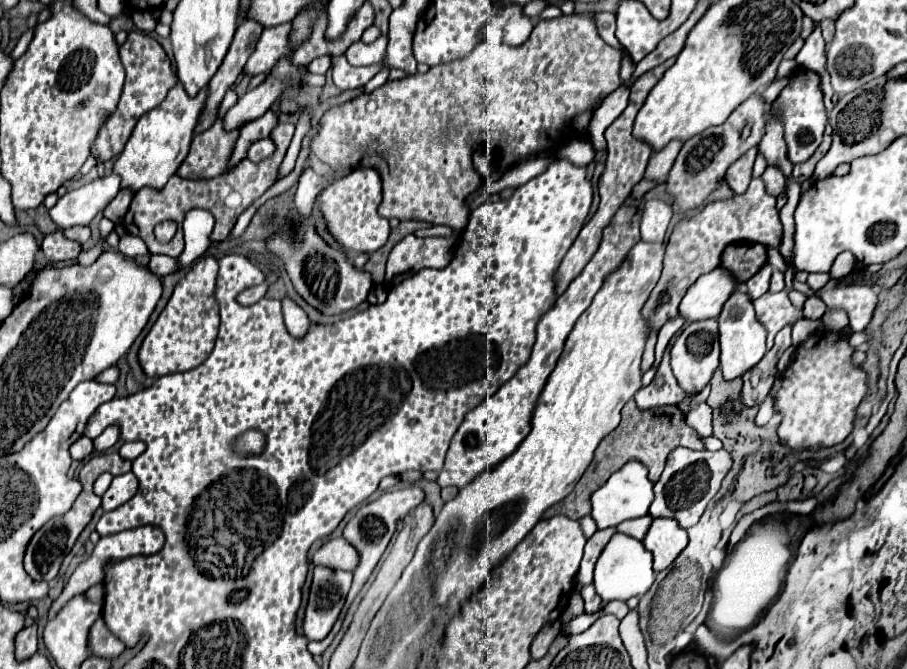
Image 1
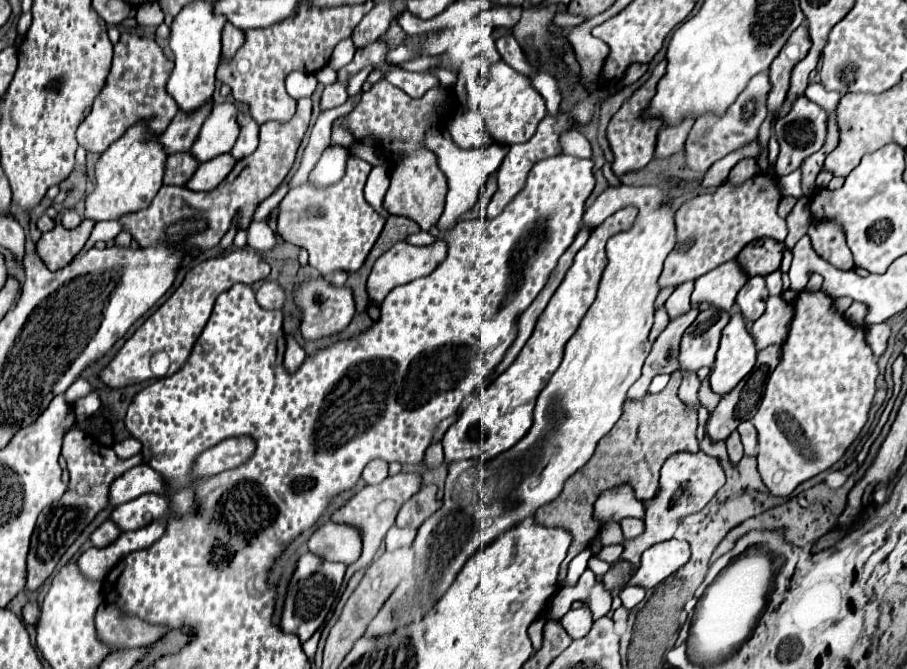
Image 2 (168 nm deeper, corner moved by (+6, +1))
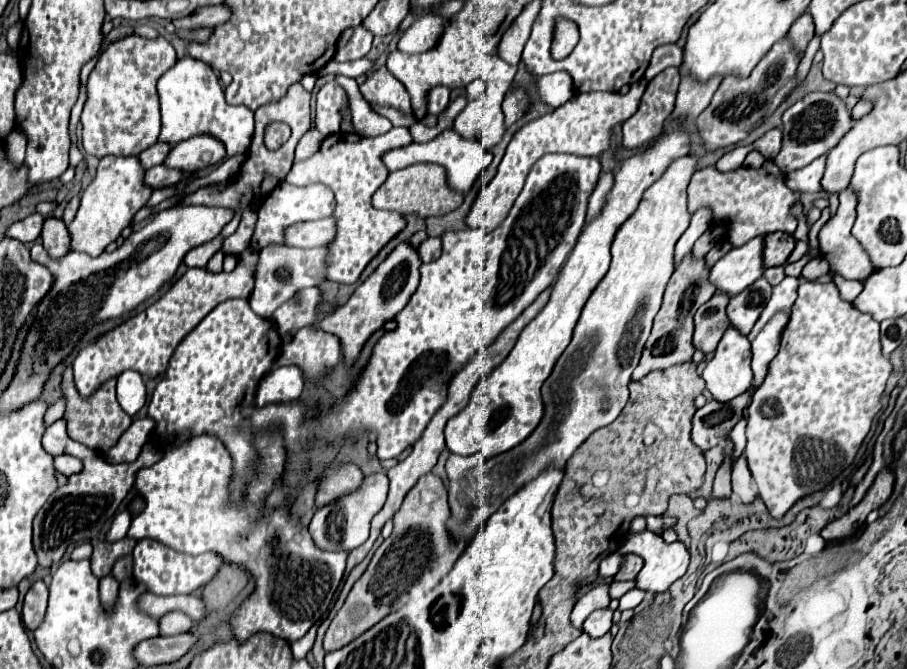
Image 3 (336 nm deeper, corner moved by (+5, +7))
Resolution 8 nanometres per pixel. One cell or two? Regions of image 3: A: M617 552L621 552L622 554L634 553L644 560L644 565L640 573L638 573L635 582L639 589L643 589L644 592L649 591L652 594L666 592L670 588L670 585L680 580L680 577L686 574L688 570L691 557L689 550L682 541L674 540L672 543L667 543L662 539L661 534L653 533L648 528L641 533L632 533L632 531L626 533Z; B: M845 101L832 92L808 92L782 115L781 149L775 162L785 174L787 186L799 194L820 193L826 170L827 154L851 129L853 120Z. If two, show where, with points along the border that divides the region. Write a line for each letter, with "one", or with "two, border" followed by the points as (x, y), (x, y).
A: one
B: two, border (826, 154), (821, 154), (804, 166), (785, 174)

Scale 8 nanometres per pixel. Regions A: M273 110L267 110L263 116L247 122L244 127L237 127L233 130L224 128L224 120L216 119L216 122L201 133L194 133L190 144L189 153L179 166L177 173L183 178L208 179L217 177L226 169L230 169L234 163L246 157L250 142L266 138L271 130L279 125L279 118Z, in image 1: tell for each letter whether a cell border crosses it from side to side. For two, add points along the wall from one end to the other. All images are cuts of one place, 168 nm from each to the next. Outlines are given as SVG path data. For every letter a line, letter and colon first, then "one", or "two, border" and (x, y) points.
A: two, border (242, 127), (230, 155), (227, 168)

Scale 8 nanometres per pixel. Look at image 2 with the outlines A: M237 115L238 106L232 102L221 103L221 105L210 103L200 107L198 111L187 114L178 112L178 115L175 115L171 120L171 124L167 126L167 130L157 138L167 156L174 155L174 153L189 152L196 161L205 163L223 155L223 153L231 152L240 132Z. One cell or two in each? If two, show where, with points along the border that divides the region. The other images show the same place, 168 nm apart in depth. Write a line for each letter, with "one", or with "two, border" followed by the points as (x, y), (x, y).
A: two, border (214, 104), (198, 130), (198, 134), (188, 149), (189, 151)

